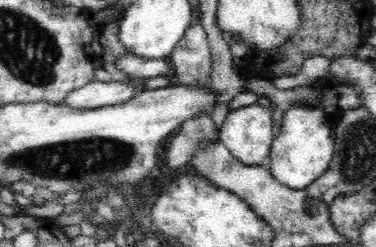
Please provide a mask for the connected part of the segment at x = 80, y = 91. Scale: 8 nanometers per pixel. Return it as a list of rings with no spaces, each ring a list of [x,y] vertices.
[[[93,80],[91,83],[85,84],[83,87],[74,89],[61,101],[61,104],[69,106],[77,110],[92,110],[100,107],[107,107],[109,104],[121,103],[123,100],[129,100],[137,95],[137,91],[143,89],[139,85],[133,83],[125,83],[119,81],[99,82]]]

